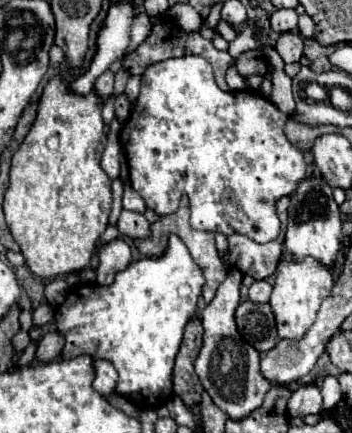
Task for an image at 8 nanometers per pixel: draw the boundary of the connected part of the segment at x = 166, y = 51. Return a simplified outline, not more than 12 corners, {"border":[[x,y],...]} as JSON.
{"border":[[174,21],[152,25],[144,43],[124,57],[130,75],[190,51],[214,67],[218,87],[232,63],[226,51]]}

